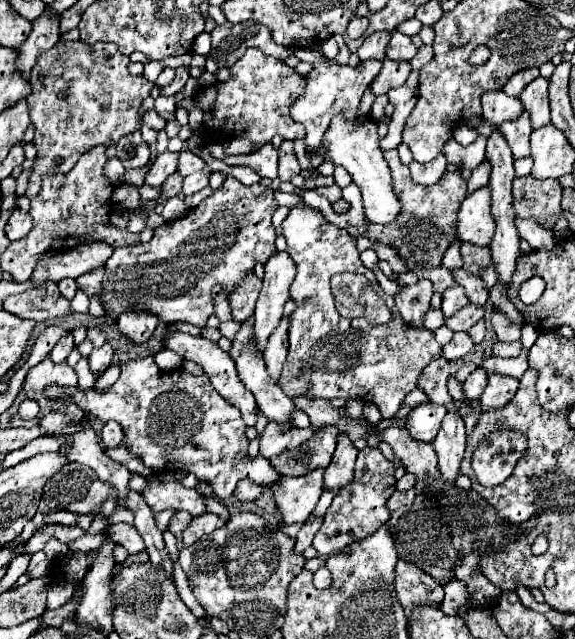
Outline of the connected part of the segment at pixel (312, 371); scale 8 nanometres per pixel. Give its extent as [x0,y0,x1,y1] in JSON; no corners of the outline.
[279,205,441,419]

